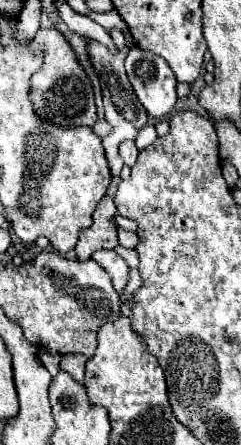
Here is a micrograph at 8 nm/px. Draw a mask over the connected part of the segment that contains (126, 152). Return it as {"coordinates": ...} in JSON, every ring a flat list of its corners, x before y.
{"coordinates":[[126,141,124,145,120,145,120,157,124,159,124,163,128,165,128,167,132,167,136,161,138,161,138,147,136,147,136,143,134,141]]}

